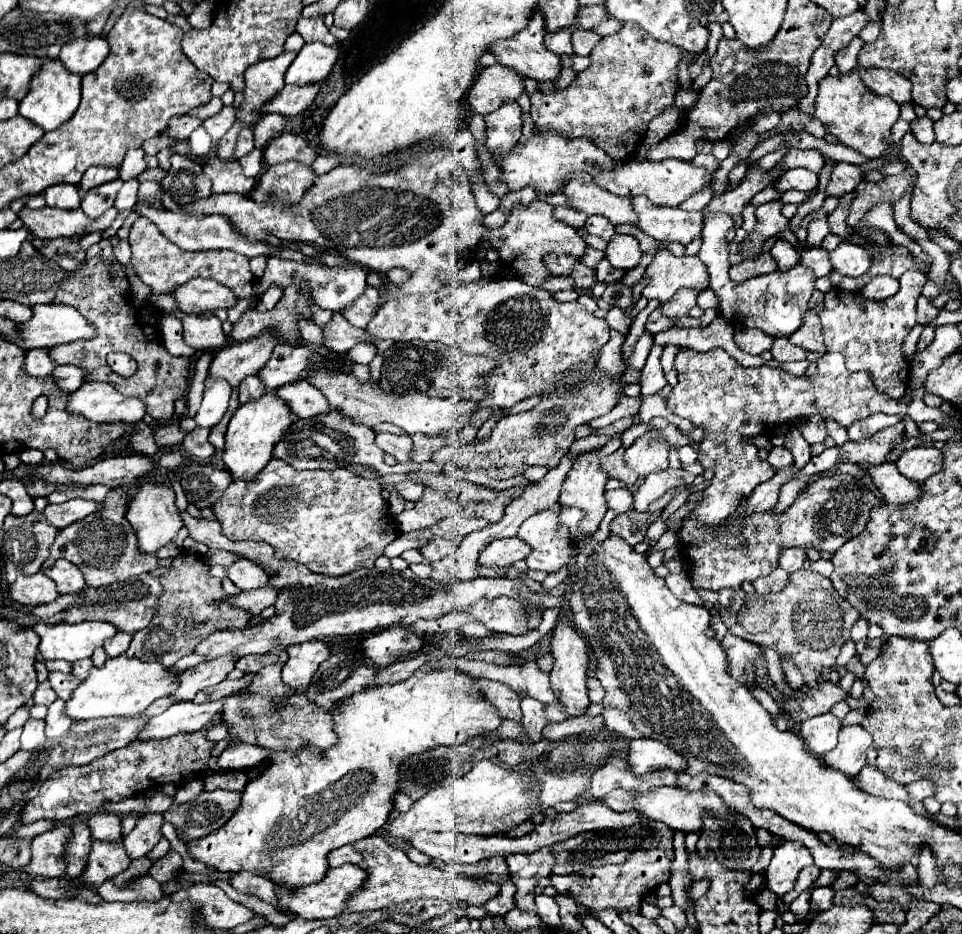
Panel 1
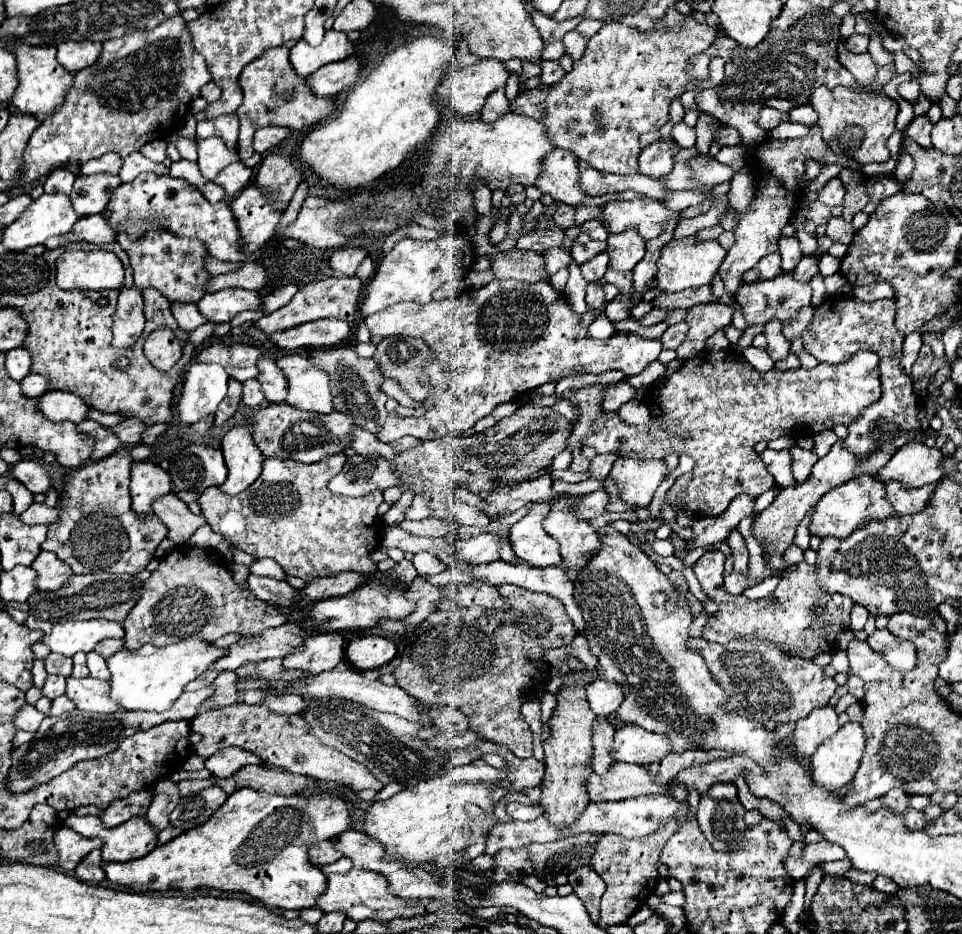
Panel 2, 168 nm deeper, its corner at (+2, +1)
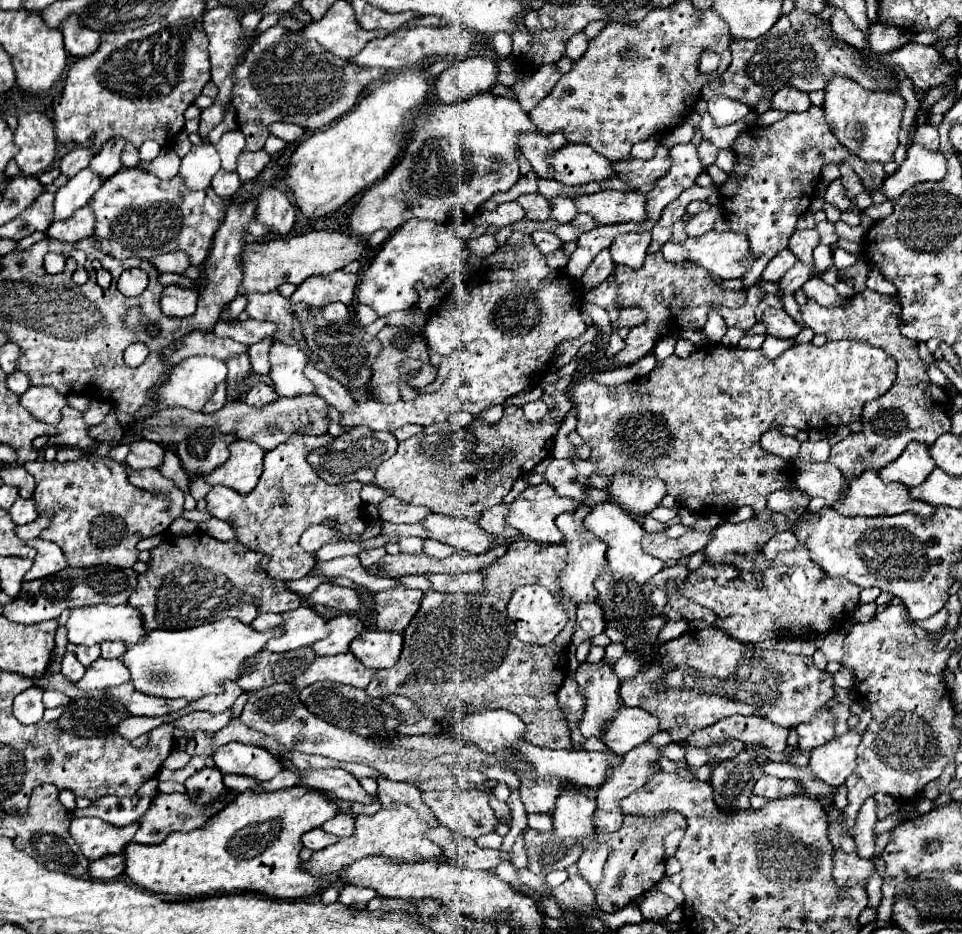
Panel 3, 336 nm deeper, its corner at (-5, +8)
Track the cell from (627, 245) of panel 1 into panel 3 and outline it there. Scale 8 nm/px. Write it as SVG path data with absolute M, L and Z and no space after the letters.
M628 232L616 236L616 242L610 246L610 254L616 264L640 268L646 258L648 246L650 246L650 232Z

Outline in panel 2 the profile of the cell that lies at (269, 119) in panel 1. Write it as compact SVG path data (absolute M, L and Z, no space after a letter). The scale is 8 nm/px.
M263 127L263 129L257 129L255 141L253 141L253 149L263 155L265 151L277 147L287 137L287 133L289 133L289 129L285 129L285 127Z

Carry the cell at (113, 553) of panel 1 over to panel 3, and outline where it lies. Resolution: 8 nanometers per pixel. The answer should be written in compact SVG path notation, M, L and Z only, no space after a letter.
M86 452L74 462L26 462L24 468L34 476L34 500L40 514L50 514L50 526L40 538L56 542L68 564L76 568L112 564L132 568L138 562L136 544L144 538L158 536L182 514L184 494L174 490L170 494L152 494L130 484L126 466L110 456L94 456Z

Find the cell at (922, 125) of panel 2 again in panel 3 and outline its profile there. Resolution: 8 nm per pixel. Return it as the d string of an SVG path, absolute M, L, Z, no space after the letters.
M920 124L916 126L912 142L926 146L928 150L938 150L938 128L932 124Z

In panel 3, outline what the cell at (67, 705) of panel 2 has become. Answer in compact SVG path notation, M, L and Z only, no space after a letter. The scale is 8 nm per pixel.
M98 658L84 674L80 682L76 682L78 690L90 692L90 690L104 690L110 686L118 686L130 680L128 668L120 660L106 660Z

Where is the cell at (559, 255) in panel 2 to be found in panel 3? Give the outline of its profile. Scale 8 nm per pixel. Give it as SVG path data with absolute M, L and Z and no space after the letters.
M542 230L532 232L532 242L536 244L536 248L538 248L544 256L548 256L548 254L552 254L552 252L556 252L556 250L560 250L560 248L564 246L564 242L562 242L556 234L552 234L552 232L542 232Z

